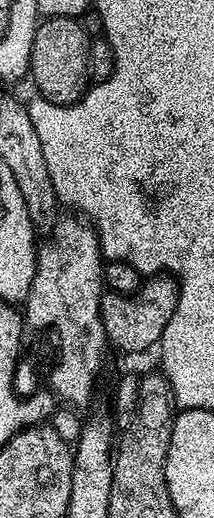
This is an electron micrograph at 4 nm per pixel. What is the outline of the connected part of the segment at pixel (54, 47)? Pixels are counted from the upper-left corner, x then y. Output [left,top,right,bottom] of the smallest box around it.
[30,16,90,104]

